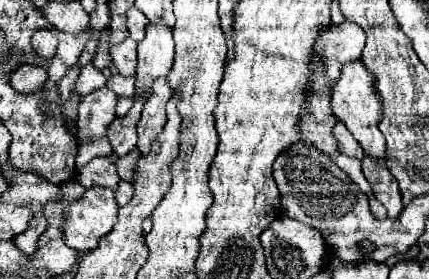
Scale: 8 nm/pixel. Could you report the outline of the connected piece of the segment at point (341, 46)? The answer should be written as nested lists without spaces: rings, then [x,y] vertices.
[[[349,20],[337,26],[333,24],[321,36],[321,40],[317,40],[317,52],[327,58],[325,74],[329,76],[331,86],[337,82],[339,70],[345,62],[361,58],[363,46],[365,46],[365,32]]]

